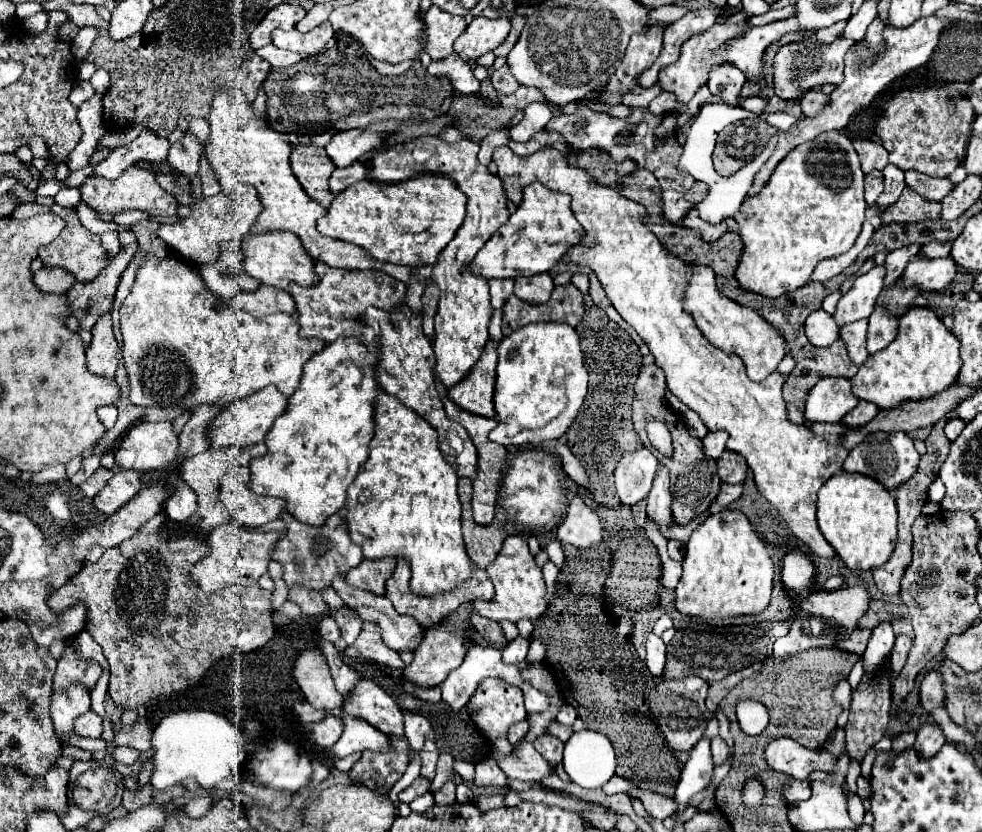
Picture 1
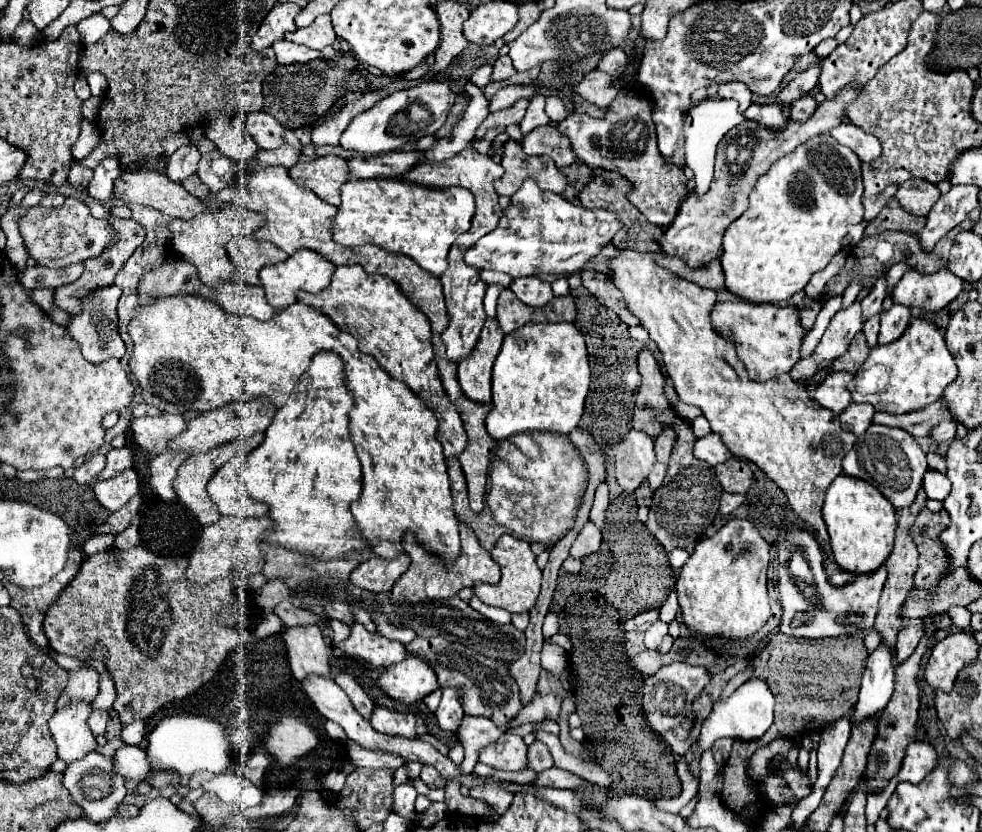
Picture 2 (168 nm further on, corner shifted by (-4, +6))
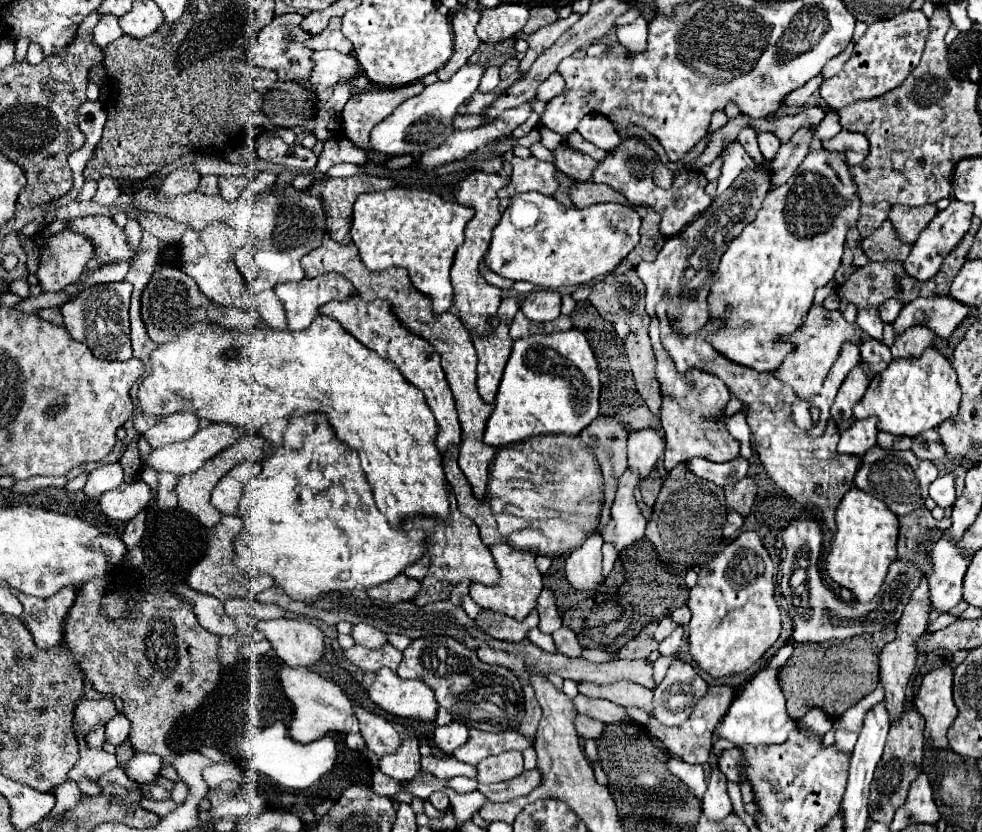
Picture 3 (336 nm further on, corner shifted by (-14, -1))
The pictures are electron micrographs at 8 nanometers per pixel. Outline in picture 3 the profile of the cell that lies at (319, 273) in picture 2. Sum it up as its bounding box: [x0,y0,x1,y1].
[274,272,356,330]

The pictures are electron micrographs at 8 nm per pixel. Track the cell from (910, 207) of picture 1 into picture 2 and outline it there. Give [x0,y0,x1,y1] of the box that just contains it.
[864,199,924,237]

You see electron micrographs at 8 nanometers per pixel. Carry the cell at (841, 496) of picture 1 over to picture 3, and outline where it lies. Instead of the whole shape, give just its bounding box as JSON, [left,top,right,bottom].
[826,488,898,602]

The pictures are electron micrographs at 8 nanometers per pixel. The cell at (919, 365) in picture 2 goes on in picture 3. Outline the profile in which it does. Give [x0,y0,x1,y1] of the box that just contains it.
[854,348,962,436]

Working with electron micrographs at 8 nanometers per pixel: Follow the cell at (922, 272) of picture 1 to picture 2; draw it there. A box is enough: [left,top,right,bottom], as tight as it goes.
[892,269,962,311]

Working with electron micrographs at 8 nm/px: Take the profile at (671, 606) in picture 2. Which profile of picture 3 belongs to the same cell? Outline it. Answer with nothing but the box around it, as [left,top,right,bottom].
[658,626,684,656]

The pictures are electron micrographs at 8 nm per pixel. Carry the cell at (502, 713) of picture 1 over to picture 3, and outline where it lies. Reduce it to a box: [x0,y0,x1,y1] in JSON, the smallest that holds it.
[398,636,524,732]

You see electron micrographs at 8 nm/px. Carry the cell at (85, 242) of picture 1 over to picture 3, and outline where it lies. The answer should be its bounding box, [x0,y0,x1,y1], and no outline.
[36,230,94,292]

